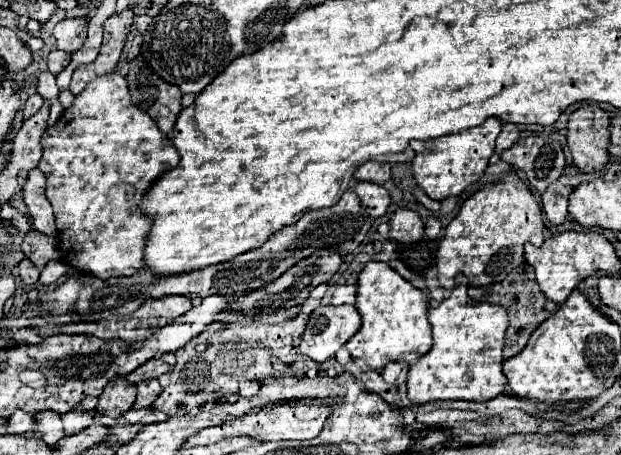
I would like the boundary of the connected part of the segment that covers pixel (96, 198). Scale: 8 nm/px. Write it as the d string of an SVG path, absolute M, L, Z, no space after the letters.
M112 71L90 81L90 85L76 95L74 105L64 109L58 123L42 135L42 149L44 155L38 167L48 179L46 197L54 207L62 261L78 271L92 273L98 279L138 273L144 267L142 245L150 229L150 219L140 213L138 201L154 179L158 179L166 169L178 165L178 151L174 149L172 139L164 135L146 113L132 105L126 79Z

